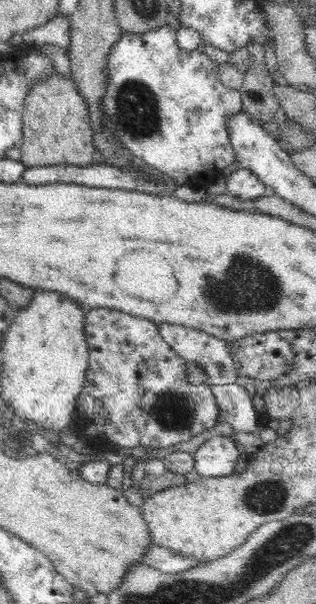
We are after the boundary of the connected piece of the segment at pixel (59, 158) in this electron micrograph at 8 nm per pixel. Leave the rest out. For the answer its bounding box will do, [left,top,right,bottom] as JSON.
[21,71,97,168]

